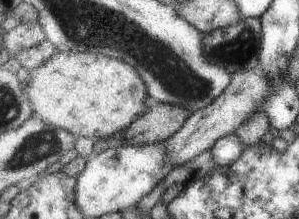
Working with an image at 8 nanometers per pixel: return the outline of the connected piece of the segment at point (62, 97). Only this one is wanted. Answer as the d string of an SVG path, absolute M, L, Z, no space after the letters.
M59 51L42 67L31 70L25 86L34 102L35 117L93 140L118 136L152 107L148 82L136 66L97 53Z

